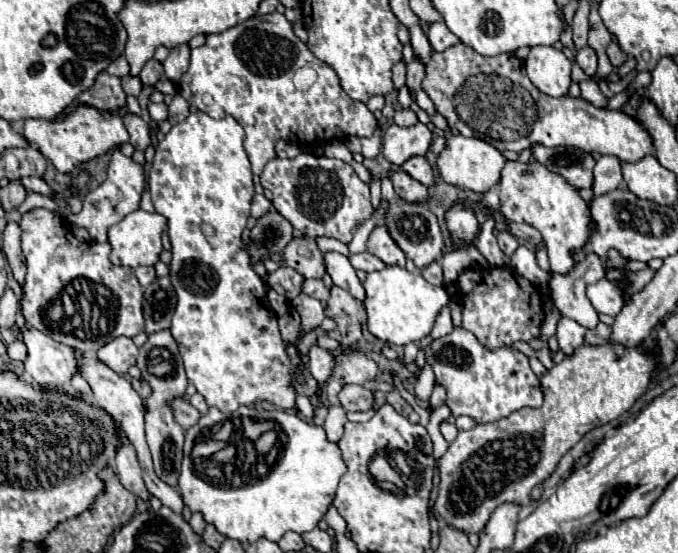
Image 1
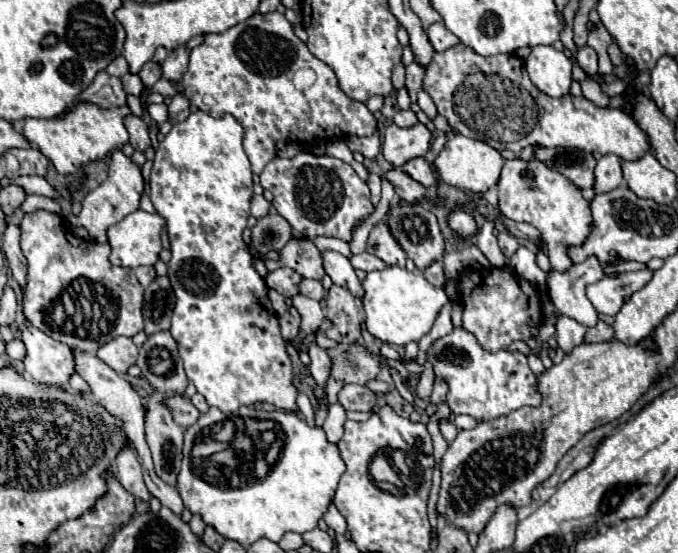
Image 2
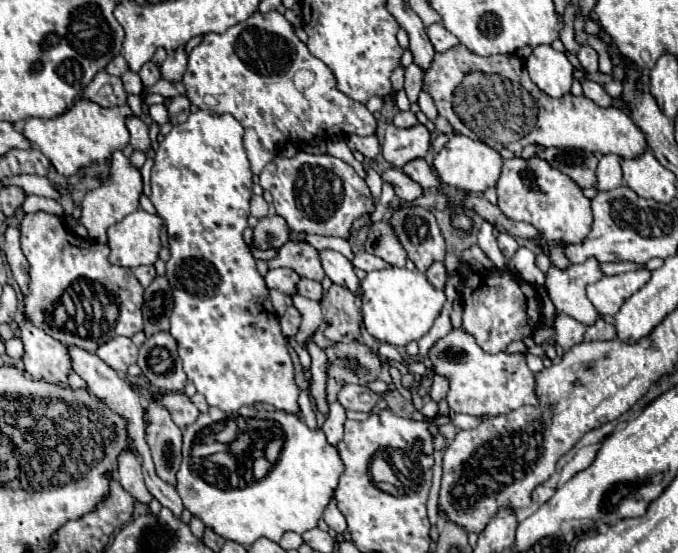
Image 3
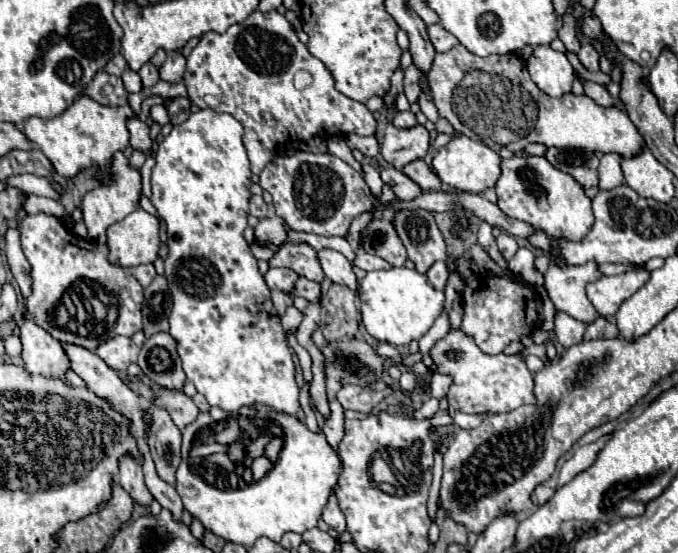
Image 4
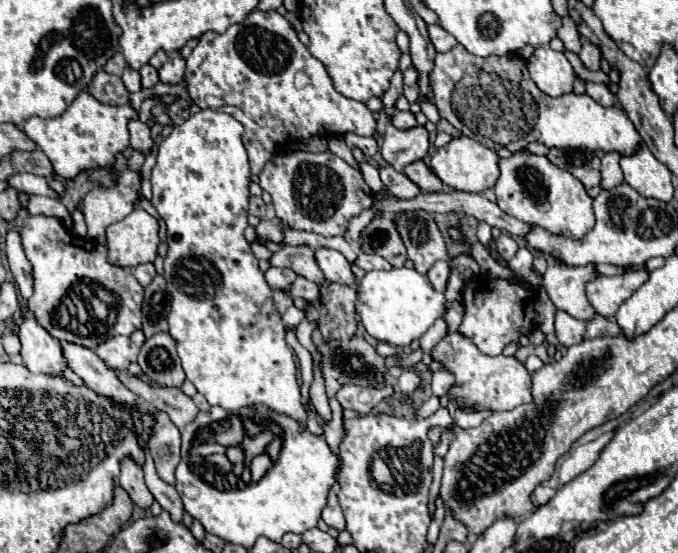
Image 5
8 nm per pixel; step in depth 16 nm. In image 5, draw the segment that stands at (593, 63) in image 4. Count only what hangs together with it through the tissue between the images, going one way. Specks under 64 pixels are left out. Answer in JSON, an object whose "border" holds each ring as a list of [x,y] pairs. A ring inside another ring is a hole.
{"border":[[[584,42],[582,44],[582,50],[578,52],[578,58],[582,60],[582,64],[588,70],[600,70],[600,50],[594,44]]]}

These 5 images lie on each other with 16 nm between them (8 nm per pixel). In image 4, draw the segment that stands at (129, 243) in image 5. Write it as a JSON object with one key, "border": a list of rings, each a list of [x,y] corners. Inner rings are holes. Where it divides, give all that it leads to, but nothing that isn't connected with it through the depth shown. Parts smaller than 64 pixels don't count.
{"border":[[[142,208],[108,228],[108,260],[124,268],[154,264],[160,250],[160,218]]]}

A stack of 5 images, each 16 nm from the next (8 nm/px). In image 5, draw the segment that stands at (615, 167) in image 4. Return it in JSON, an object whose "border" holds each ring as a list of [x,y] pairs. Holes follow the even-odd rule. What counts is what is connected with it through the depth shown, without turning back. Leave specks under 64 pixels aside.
{"border":[[[608,152],[602,158],[600,164],[600,188],[602,190],[610,190],[616,188],[624,182],[622,178],[622,170],[620,170],[620,154],[616,152]]]}

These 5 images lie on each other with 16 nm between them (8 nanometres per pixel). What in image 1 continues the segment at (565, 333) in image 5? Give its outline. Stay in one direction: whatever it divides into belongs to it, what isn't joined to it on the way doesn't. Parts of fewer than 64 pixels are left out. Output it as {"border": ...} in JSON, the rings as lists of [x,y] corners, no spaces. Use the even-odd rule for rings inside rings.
{"border":[[[560,318],[556,338],[564,356],[572,356],[572,352],[584,344],[584,334],[586,334],[586,328],[580,328],[580,324],[568,318]]]}

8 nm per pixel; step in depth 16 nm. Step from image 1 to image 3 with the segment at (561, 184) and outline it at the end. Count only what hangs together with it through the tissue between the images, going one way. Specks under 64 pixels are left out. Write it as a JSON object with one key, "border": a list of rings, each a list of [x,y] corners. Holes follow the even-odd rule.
{"border":[[[520,156],[512,160],[504,160],[502,176],[496,184],[498,188],[498,208],[512,220],[528,222],[548,242],[548,256],[554,268],[566,270],[570,266],[570,260],[564,254],[564,246],[568,244],[580,244],[590,228],[592,228],[592,210],[590,200],[584,198],[582,190],[568,180],[562,172],[556,172],[554,168],[548,168],[544,160],[530,158],[522,160]]]}

